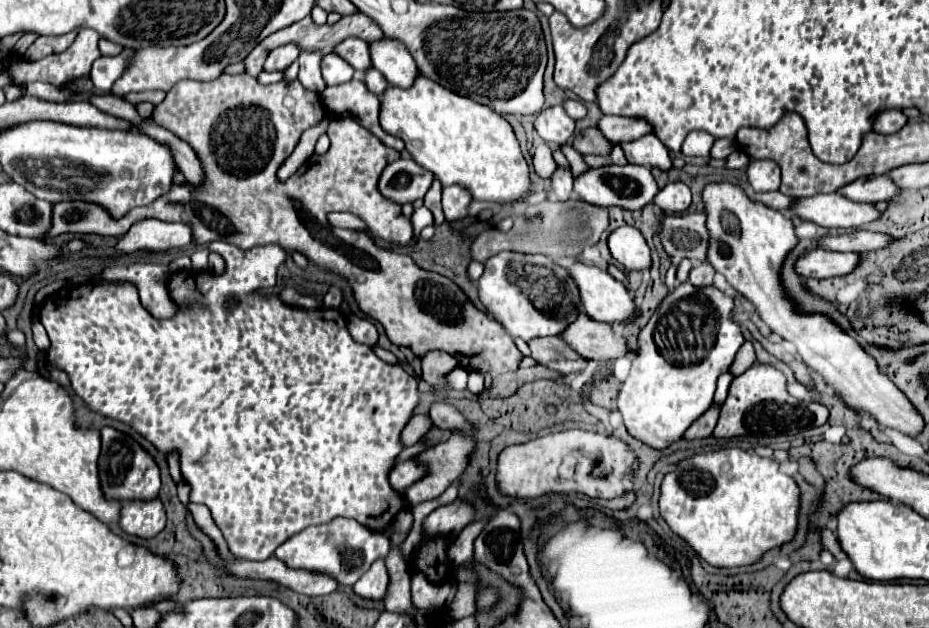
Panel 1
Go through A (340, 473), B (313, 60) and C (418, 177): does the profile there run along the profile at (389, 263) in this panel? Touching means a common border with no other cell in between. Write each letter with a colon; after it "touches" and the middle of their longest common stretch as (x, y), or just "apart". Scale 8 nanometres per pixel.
A: touches (250, 248)
B: touches (307, 87)
C: touches (377, 183)

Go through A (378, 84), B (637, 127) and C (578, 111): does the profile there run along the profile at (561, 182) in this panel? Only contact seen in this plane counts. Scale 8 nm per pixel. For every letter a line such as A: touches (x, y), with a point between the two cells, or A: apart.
A: apart
B: apart
C: apart

